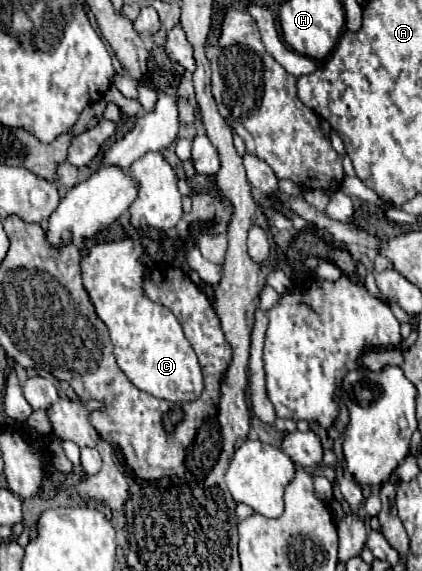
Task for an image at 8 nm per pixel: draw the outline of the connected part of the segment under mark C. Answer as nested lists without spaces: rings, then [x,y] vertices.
[[[132,238],[92,246],[88,256],[82,260],[84,288],[96,306],[96,314],[110,330],[118,366],[130,382],[162,400],[196,400],[204,390],[202,368],[176,316],[142,292],[142,278],[146,270],[140,264],[142,250],[142,244]]]

